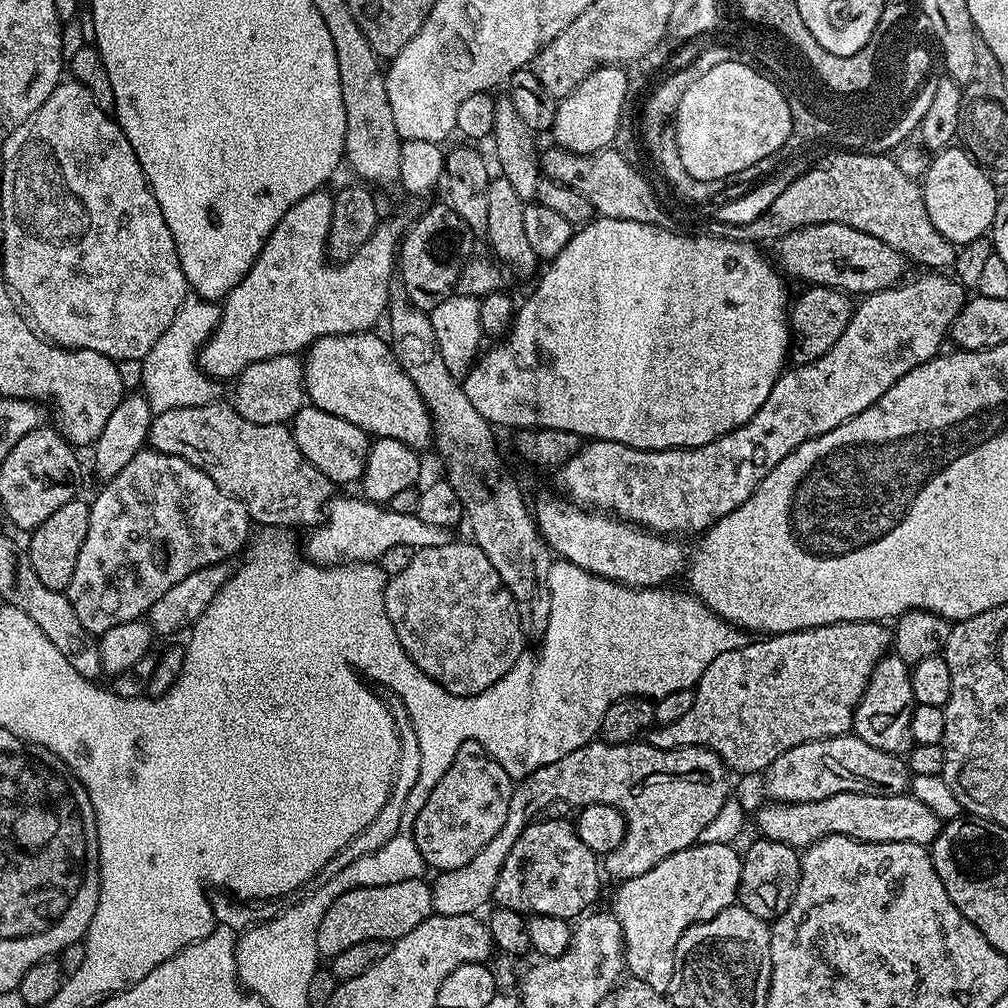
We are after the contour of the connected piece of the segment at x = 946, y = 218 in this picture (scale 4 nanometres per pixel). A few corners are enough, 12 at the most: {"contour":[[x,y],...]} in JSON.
{"contour":[[963,147],[935,153],[926,214],[959,246],[991,229],[997,185]]}

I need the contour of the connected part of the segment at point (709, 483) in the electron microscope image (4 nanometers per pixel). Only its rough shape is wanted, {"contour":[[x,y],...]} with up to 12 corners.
{"contour":[[966,289],[867,293],[822,358],[697,448],[589,440],[559,491],[669,538],[943,349]]}

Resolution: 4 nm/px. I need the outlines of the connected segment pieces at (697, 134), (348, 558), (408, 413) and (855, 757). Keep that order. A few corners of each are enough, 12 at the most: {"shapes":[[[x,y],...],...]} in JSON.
{"shapes":[[[735,59],[678,102],[687,173],[726,180],[791,136],[785,89]],[[359,495],[328,501],[309,531],[315,564],[376,562],[393,546],[453,543]],[[375,331],[303,357],[311,407],[417,450],[432,416]],[[855,734],[774,758],[765,793],[781,804],[847,792],[899,796],[897,753]]]}

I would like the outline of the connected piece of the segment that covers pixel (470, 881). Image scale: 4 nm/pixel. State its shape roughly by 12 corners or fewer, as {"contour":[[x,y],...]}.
{"contour":[[509,814],[464,866],[431,881],[438,916],[479,913],[510,846],[533,823]]}

